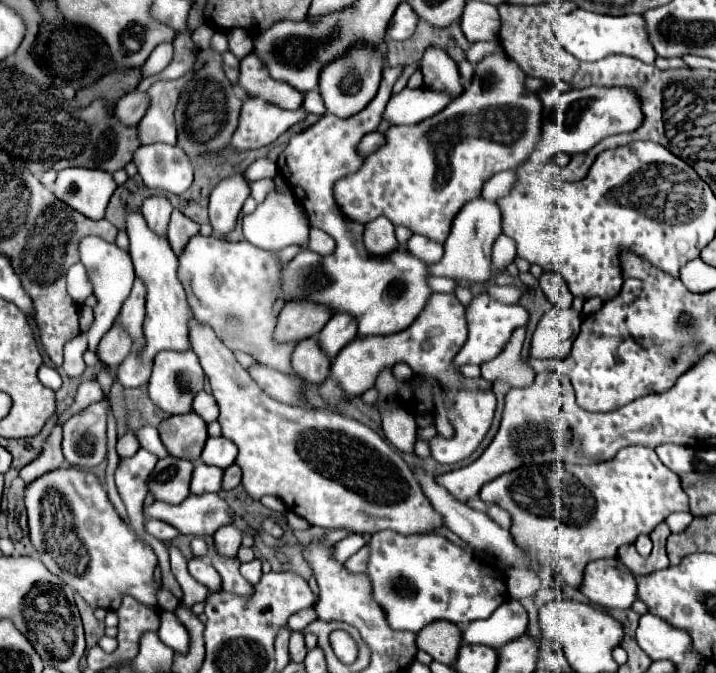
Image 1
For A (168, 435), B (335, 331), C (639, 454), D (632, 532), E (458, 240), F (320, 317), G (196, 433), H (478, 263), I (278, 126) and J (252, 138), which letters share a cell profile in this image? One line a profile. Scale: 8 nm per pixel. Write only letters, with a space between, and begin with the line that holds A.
A G
B
C D
E H
F
I J

